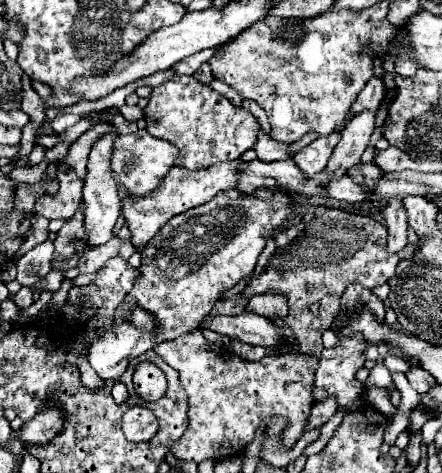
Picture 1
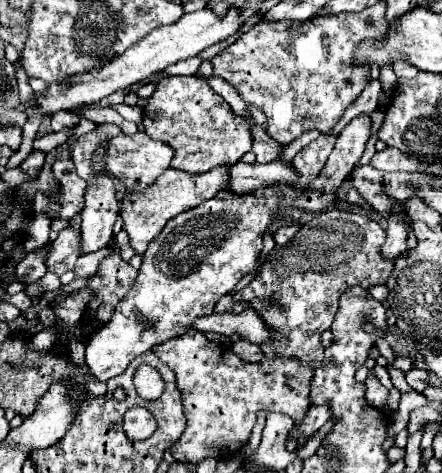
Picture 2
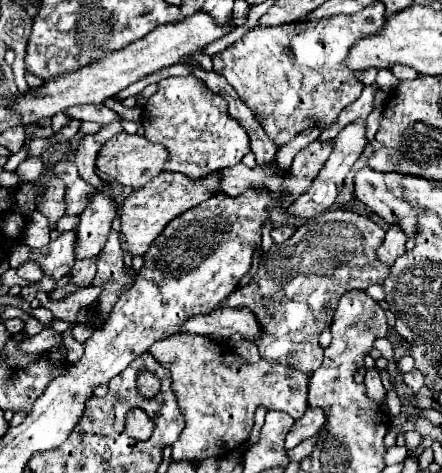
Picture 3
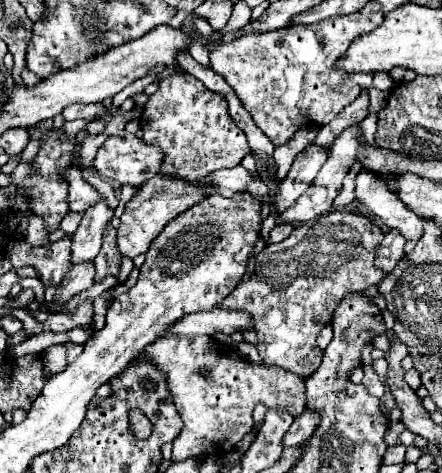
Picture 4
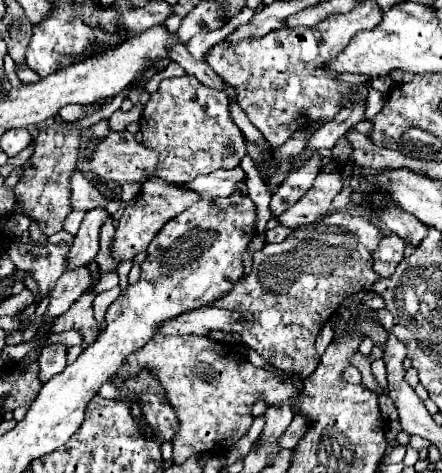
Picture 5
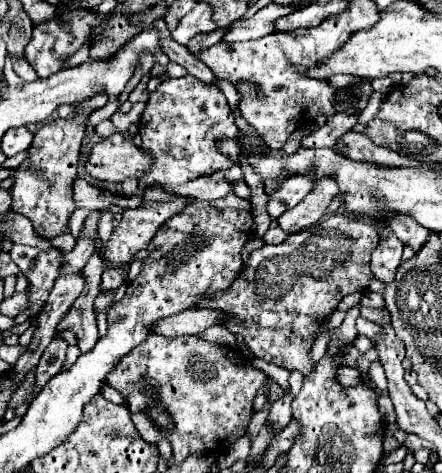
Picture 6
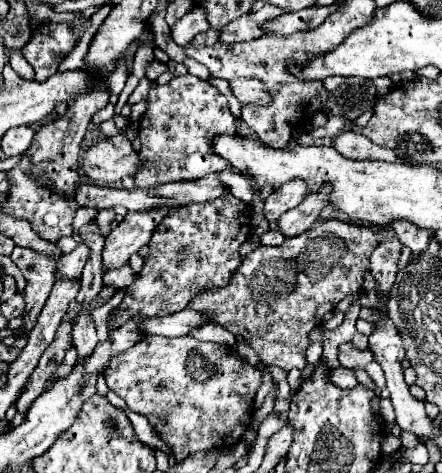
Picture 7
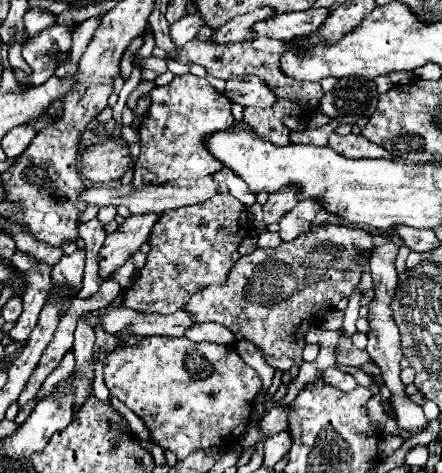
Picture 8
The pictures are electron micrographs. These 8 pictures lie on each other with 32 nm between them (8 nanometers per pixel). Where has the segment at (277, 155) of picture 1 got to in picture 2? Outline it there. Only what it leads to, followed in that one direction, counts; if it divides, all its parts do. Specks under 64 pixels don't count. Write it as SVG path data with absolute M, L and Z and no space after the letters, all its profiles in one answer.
M256 126L256 130L254 130L254 146L252 146L252 152L256 154L256 160L258 160L258 162L280 160L282 150L284 150L282 144L276 144L276 140L272 140L272 138L262 130L262 126Z

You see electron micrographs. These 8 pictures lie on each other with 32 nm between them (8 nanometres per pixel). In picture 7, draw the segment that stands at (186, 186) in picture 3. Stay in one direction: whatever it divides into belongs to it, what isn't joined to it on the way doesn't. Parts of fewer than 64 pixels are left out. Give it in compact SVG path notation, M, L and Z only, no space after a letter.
M162 206L154 210L126 212L124 220L106 238L106 244L102 250L104 270L122 268L124 264L128 264L130 256L148 244L148 240L152 238L152 232L156 230L156 224L160 224L160 220L164 220L164 216L174 208L180 208L180 206Z

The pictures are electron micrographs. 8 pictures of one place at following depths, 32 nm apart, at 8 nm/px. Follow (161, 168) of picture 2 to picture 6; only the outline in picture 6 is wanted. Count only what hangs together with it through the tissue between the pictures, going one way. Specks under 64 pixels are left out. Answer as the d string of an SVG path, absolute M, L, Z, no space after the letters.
M116 132L94 144L86 160L86 170L96 180L114 184L128 178L138 180L148 168L152 168L152 156L136 146L128 132Z

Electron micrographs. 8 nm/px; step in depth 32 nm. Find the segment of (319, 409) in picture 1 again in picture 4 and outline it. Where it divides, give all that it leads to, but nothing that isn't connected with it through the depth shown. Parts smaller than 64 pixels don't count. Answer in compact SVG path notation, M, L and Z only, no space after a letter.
M304 412L304 416L296 418L290 426L290 430L284 436L284 446L298 446L304 440L308 440L308 436L312 436L312 432L316 430L316 424L320 424L320 416L316 416L316 412Z

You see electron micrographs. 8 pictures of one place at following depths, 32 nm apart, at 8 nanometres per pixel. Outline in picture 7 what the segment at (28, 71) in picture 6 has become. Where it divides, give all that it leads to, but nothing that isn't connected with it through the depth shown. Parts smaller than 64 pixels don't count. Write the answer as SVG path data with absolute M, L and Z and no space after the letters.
M10 52L10 64L12 64L12 68L14 68L24 80L32 80L32 78L34 78L32 66L24 60L24 56L22 56L20 52Z

